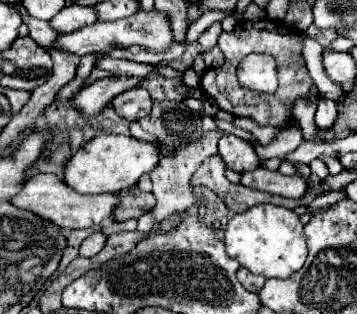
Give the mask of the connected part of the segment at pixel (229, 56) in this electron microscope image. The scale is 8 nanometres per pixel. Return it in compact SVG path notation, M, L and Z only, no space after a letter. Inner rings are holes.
M262 18L256 22L248 22L242 20L236 24L236 28L232 32L222 32L218 38L218 48L224 54L224 64L218 68L208 68L200 80L200 88L204 90L204 94L208 98L212 98L220 110L232 114L232 116L246 116L250 120L254 120L258 126L276 126L282 128L292 120L292 104L294 100L308 96L310 86L314 84L304 58L302 58L302 42L306 38L314 38L318 44L324 46L324 50L332 48L332 42L338 38L334 30L322 30L318 26L310 26L304 32L296 32L290 26L286 26L280 20L270 20L270 18ZM250 52L268 52L272 56L276 56L276 64L278 64L278 78L280 78L280 86L274 94L262 94L262 92L254 92L248 88L242 88L236 80L236 68L242 60L242 56L250 54Z

